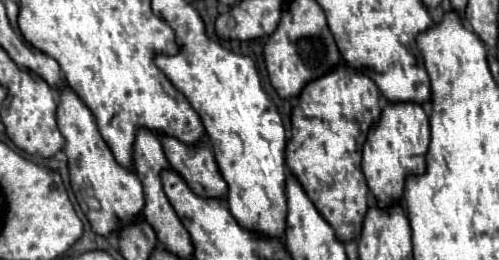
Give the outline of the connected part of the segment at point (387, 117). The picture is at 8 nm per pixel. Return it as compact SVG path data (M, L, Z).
M387 102L379 120L369 128L363 144L363 174L369 190L379 206L389 206L401 200L405 178L425 172L425 154L429 148L429 118L425 108L415 102Z

